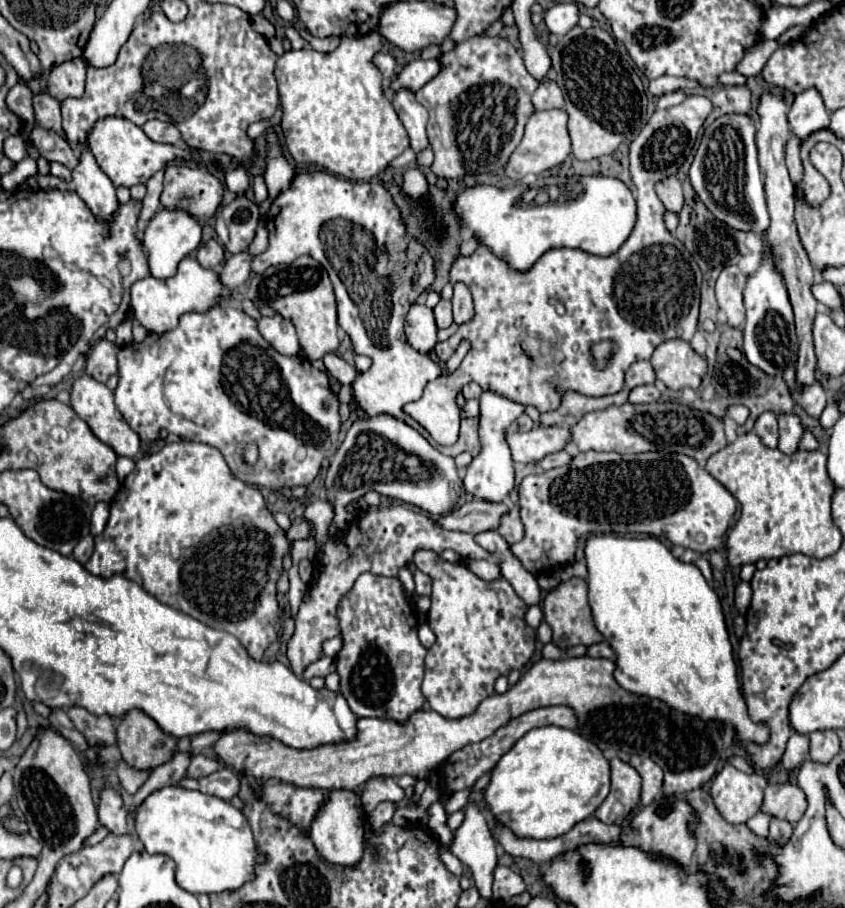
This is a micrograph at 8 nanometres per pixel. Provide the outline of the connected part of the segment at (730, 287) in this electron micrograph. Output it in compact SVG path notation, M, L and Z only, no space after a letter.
M731 265L721 271L717 285L715 285L717 303L721 311L725 311L727 323L731 327L739 327L745 323L745 307L743 307L745 281L747 281L747 275L743 275L739 267Z

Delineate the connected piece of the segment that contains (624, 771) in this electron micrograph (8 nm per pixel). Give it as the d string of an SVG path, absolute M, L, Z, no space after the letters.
M613 757L611 761L611 791L607 799L597 807L595 817L603 823L621 823L623 817L637 807L641 777L639 773L621 759Z

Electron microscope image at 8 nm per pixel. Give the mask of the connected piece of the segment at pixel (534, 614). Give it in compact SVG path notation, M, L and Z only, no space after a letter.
M533 605L533 607L527 609L527 613L525 613L525 623L529 623L529 627L537 629L539 623L541 623L541 619L543 619L543 611L541 611L541 607Z

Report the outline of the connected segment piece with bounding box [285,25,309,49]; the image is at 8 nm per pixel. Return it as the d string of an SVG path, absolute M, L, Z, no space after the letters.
M287 25L285 27L285 35L287 35L287 39L291 41L291 45L293 45L293 49L305 49L309 43L291 27L291 25Z

